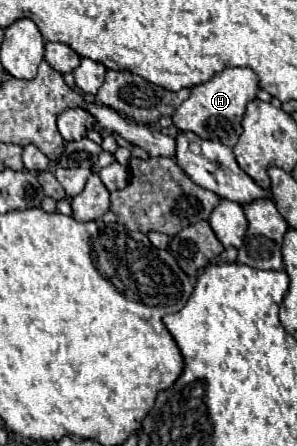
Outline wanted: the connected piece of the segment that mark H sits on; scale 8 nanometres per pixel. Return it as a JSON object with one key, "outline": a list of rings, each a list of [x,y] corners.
{"outline":[[[249,67],[225,69],[219,75],[215,75],[209,83],[193,87],[191,97],[177,107],[173,123],[179,131],[193,131],[201,139],[219,141],[227,147],[235,147],[237,139],[243,133],[241,119],[245,115],[247,103],[257,97],[257,91],[259,91],[259,77],[253,69]]]}

